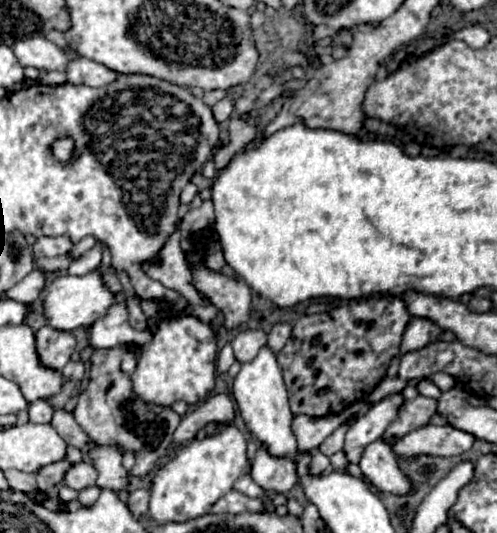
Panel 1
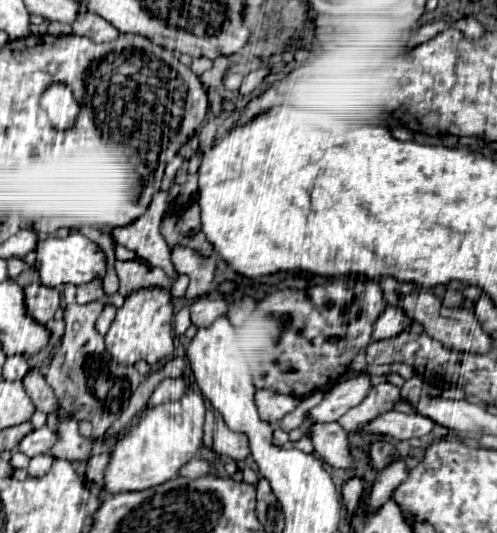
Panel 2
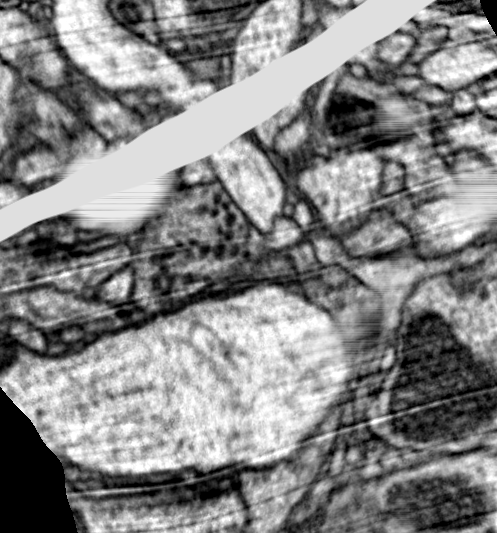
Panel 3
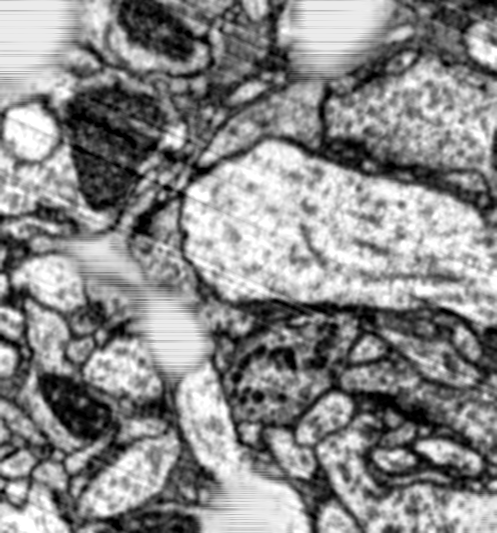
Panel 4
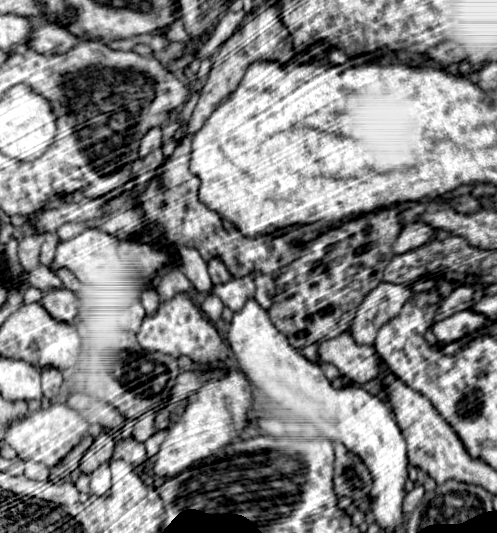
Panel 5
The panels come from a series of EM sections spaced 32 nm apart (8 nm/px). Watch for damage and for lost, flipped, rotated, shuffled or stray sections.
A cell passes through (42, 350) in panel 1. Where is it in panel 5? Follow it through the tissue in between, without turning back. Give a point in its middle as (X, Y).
(63, 304)

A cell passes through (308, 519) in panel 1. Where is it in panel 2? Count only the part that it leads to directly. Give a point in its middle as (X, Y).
(269, 513)

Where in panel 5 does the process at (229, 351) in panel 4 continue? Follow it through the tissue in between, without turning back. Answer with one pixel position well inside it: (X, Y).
(265, 285)

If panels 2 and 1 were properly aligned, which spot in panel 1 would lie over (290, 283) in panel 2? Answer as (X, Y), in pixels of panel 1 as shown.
(319, 307)

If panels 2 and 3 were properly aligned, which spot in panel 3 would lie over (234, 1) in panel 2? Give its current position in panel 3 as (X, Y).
(384, 529)

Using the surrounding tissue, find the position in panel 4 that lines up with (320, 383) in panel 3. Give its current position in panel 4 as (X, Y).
(212, 191)

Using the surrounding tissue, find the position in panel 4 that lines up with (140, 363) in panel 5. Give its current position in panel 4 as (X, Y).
(81, 397)

